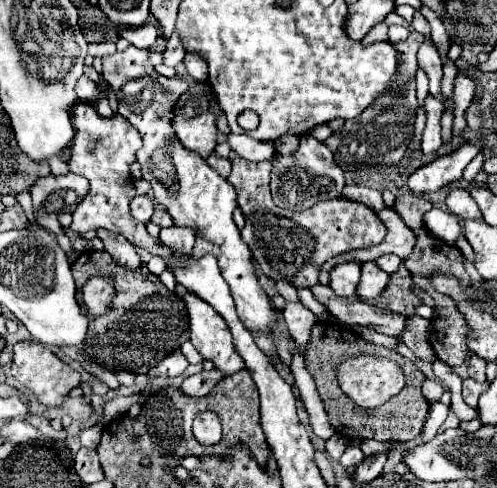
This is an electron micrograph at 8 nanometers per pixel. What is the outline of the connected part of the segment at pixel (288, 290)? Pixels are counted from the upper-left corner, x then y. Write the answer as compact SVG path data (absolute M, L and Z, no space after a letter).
M279 281L276 283L278 293L289 302L299 302L300 300L297 296L296 289L291 286L287 281Z

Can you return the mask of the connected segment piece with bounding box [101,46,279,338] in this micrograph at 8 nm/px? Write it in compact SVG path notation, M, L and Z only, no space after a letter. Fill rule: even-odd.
M129 46L125 52L105 56L101 74L117 96L119 114L131 122L143 140L143 146L137 150L137 162L143 178L151 184L157 202L167 206L177 226L191 226L197 230L197 242L193 248L195 258L201 258L203 254L213 254L217 258L221 276L231 288L237 314L243 324L249 330L257 330L273 338L273 328L279 324L279 314L271 310L271 302L255 276L249 246L241 240L239 228L233 222L233 210L237 208L235 188L199 154L187 150L171 126L173 106L187 90L187 80L161 76L149 62L149 50L139 50L135 46ZM127 84L129 92L123 90Z

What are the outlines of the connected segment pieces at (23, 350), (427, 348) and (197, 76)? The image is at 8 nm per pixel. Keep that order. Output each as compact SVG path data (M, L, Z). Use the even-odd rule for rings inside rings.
M21 340L13 346L13 364L11 364L11 374L15 380L19 380L25 388L33 392L33 396L45 404L45 406L63 406L65 396L71 388L79 386L81 374L71 368L69 364L61 362L47 346L35 342L35 340Z
M417 314L407 316L407 328L401 334L403 344L413 350L413 354L425 362L435 362L437 356L429 344L429 320Z
M187 52L185 56L185 66L187 66L187 74L193 80L207 80L207 62L199 56L199 54L191 54Z

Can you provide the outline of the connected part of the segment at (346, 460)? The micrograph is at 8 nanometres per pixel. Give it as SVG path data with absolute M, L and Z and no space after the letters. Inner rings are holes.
M349 446L349 448L343 452L343 456L341 456L339 462L341 462L341 466L351 468L351 466L359 464L363 458L365 458L365 456L363 456L363 452L361 452L359 446Z

